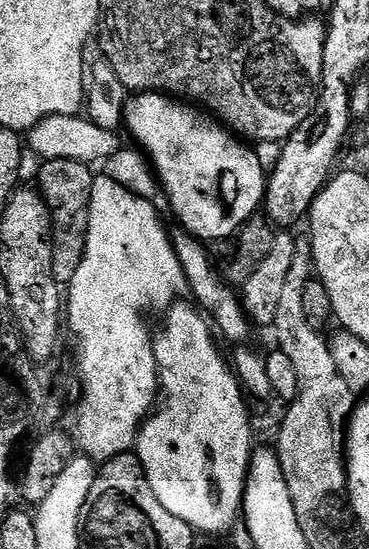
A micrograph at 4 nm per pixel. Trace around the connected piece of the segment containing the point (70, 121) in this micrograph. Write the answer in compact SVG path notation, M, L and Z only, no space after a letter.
M52 115L37 123L27 135L27 143L41 157L42 160L79 160L81 163L97 165L97 162L106 161L103 173L111 177L111 181L119 181L135 197L152 200L155 175L147 162L146 156L136 146L130 145L122 151L120 134L117 131L107 131L95 125L87 117L79 115Z

